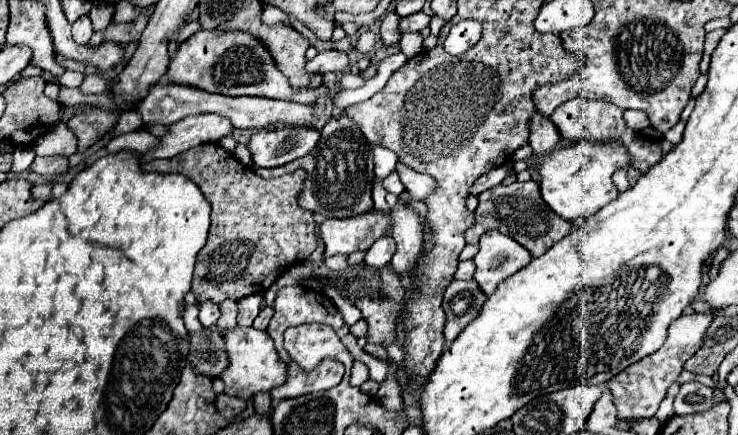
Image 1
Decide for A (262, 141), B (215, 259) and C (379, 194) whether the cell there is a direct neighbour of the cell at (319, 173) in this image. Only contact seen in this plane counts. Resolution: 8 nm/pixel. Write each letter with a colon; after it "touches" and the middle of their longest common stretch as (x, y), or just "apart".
A: touches (291, 160)
B: touches (285, 174)
C: touches (371, 193)

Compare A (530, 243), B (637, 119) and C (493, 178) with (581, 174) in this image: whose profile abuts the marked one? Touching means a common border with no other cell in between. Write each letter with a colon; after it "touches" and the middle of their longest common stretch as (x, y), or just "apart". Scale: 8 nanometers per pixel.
A: touches (550, 207)
B: apart
C: apart

